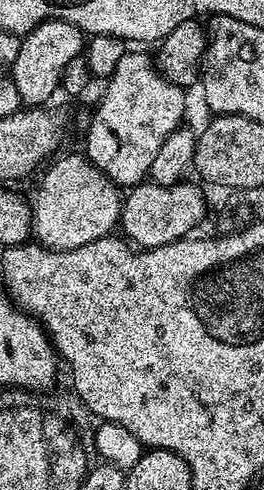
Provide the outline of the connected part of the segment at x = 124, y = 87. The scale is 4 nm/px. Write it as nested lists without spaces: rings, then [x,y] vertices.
[[[129,49],[125,57],[121,57],[117,70],[106,80],[104,87],[107,88],[103,91],[103,100],[100,101],[99,108],[96,109],[95,116],[87,127],[87,148],[85,148],[87,158],[93,166],[101,169],[101,173],[108,175],[123,189],[136,187],[150,176],[153,157],[161,153],[165,137],[169,137],[169,133],[176,131],[184,122],[183,114],[187,111],[188,92],[170,83],[159,71],[154,58],[143,51],[146,50]]]

